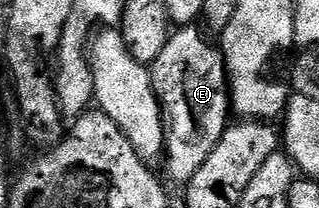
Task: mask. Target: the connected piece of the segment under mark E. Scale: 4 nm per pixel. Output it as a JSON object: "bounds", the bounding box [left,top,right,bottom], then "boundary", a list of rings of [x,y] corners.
{"bounds":[150,26,229,185],"boundary":[[[179,26],[168,35],[161,54],[150,64],[151,85],[159,106],[163,109],[163,134],[165,137],[165,161],[167,172],[179,183],[186,185],[187,181],[201,170],[201,162],[213,154],[213,146],[223,136],[229,126],[229,89],[227,87],[227,68],[223,65],[223,53],[215,48],[202,36],[195,26]]]}

